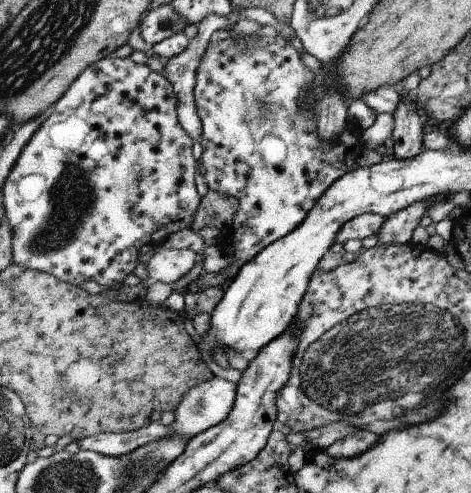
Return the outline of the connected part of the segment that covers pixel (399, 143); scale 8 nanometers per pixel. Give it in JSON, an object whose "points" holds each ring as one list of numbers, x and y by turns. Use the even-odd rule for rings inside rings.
{"points":[[400,84,394,85,399,91,401,102,395,109,395,124,392,132,393,153,391,158,397,160,411,160,415,158,423,148,423,124,424,120,417,114,414,97,403,89]]}

